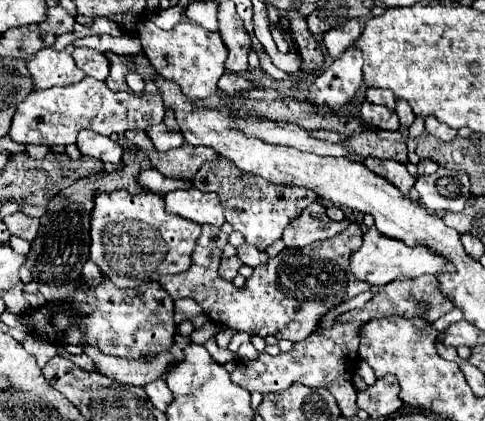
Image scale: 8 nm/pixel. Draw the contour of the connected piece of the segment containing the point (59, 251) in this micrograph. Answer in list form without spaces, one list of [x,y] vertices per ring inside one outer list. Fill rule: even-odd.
[[[128,152],[124,156],[124,170],[122,172],[102,172],[92,174],[86,178],[76,180],[72,186],[64,188],[48,202],[46,214],[40,218],[40,232],[32,242],[30,252],[26,254],[24,266],[32,272],[36,282],[76,282],[80,278],[82,266],[88,260],[90,252],[90,212],[92,212],[92,198],[96,192],[112,192],[112,190],[128,190],[132,194],[142,192],[136,184],[138,172],[150,168],[150,160],[142,152]]]

